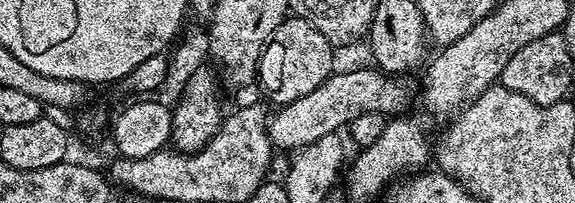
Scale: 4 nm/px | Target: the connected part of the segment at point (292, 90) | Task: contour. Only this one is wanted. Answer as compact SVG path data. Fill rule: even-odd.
M289 16L272 33L264 53L260 57L258 85L268 92L273 106L283 107L302 95L310 95L333 72L332 53L334 46L322 31L318 31L309 21Z

